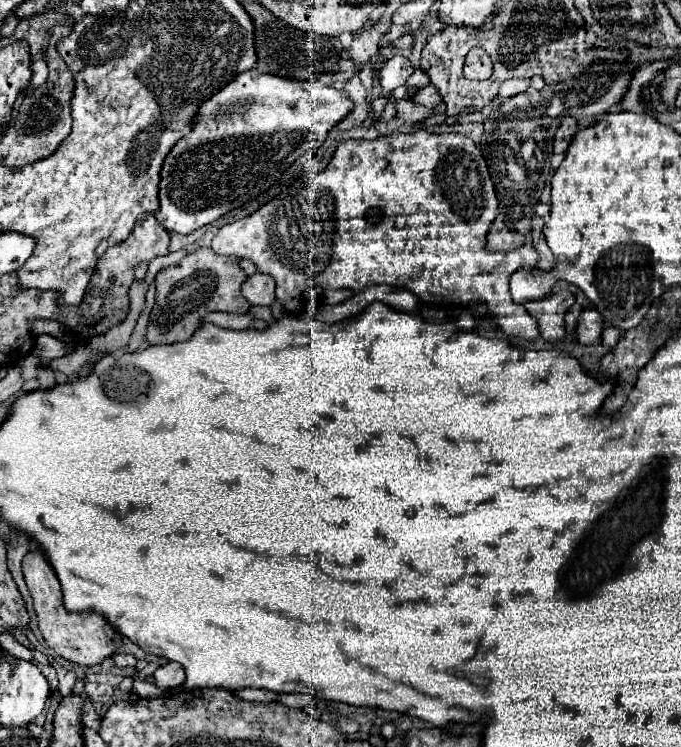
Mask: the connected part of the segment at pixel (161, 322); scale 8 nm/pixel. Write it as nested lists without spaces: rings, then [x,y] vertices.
[[[197,249],[181,259],[181,263],[161,269],[157,285],[157,303],[151,311],[147,341],[151,345],[187,341],[199,327],[201,317],[209,311],[247,313],[251,303],[241,295],[241,283],[247,279],[237,257],[219,257],[211,249]]]

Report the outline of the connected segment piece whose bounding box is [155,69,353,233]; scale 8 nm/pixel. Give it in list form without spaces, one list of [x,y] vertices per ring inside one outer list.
[[[257,69],[237,75],[201,105],[193,131],[179,139],[173,151],[165,157],[159,183],[161,209],[155,213],[155,219],[173,233],[191,233],[213,223],[227,211],[241,207],[245,201],[267,191],[297,157],[319,149],[327,131],[351,109],[353,101],[343,91],[319,81],[291,81],[259,73]]]

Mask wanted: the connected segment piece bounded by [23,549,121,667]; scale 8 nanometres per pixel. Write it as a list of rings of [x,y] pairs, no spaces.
[[[39,549],[31,551],[23,557],[23,575],[25,575],[25,583],[29,587],[29,593],[33,597],[33,607],[35,607],[37,619],[39,619],[39,629],[41,629],[47,645],[57,655],[61,655],[63,659],[67,659],[71,663],[77,663],[83,667],[93,667],[93,665],[99,665],[103,659],[111,657],[113,653],[117,653],[117,649],[121,647],[121,633],[117,629],[113,629],[101,615],[69,613],[63,607],[59,579]]]

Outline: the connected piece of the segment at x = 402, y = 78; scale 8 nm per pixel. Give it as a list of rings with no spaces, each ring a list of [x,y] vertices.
[[[395,55],[383,61],[381,71],[379,71],[379,85],[385,93],[393,93],[399,85],[405,85],[411,73],[413,73],[411,61],[403,55]]]

